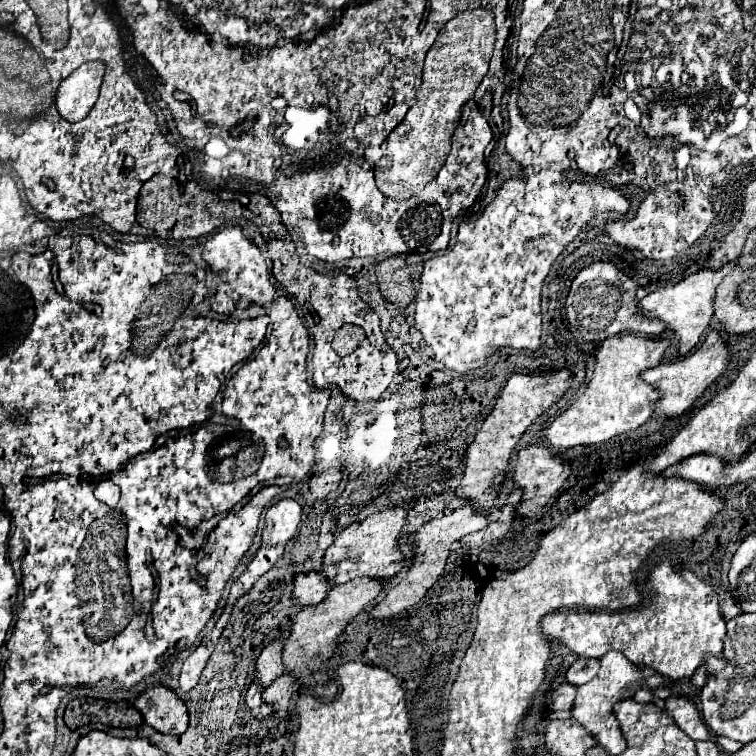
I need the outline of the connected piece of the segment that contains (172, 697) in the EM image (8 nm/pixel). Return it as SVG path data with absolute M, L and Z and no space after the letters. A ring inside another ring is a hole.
M148 686L134 698L144 722L162 734L178 736L188 728L186 704L166 686Z

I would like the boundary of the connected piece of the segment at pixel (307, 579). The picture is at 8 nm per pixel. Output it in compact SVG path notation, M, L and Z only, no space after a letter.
M308 572L308 574L298 574L294 578L294 590L292 590L292 600L300 606L316 606L324 596L328 594L332 586L320 576L320 572Z

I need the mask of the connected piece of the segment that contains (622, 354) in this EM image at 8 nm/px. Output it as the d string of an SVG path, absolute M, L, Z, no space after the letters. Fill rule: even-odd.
M634 334L606 338L600 348L596 348L594 372L586 388L568 410L556 414L556 418L544 428L546 444L556 450L598 444L648 422L654 416L652 404L660 398L660 394L652 386L646 386L638 374L646 368L658 366L666 356L668 344L668 340L652 340L648 336Z

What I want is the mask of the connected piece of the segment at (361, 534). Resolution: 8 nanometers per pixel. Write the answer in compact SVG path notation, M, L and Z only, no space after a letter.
M388 508L376 514L370 514L364 522L350 524L340 532L340 536L334 540L332 546L328 546L324 558L322 558L322 574L332 586L340 586L344 582L350 582L358 576L372 576L378 580L384 580L392 576L392 570L400 570L404 564L402 552L398 550L398 538L400 530L406 522L406 510L404 508Z

